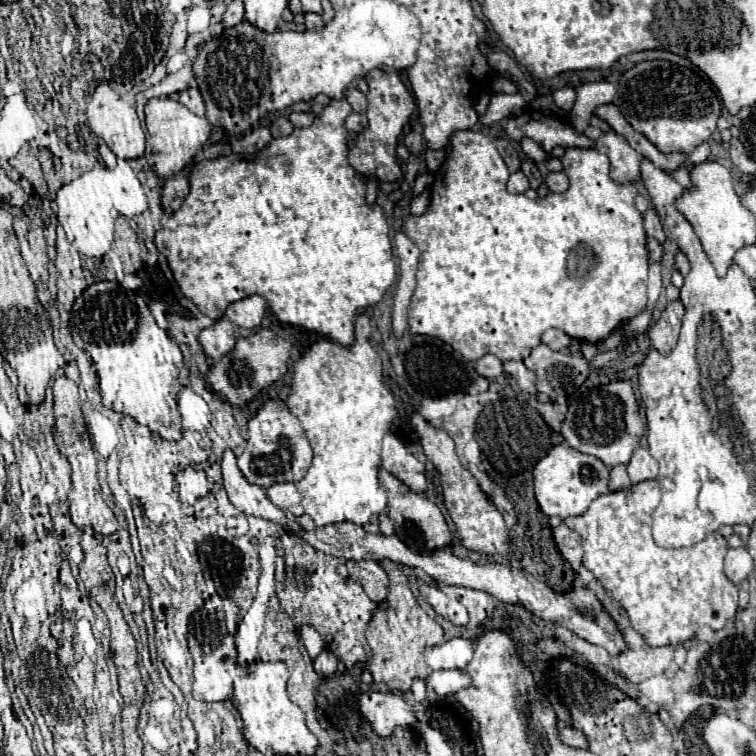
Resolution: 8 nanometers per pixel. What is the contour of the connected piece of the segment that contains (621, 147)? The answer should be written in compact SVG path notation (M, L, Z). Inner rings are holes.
M614 131L600 135L596 149L610 159L610 177L618 183L630 183L640 177L640 155L628 145L624 137Z

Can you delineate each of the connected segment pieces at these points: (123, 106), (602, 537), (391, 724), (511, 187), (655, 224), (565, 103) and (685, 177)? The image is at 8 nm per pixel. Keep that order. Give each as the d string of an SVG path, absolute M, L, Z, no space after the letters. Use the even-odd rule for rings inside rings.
M98 85L94 97L88 103L88 125L94 135L102 137L104 143L114 151L116 157L122 159L140 159L144 155L144 131L140 119L136 115L136 107L126 103L118 93L114 93L108 85Z
M656 479L642 481L630 489L598 497L584 515L568 517L564 523L582 537L584 566L580 566L577 574L584 585L590 588L592 581L598 581L606 587L610 599L626 609L632 627L648 645L676 647L692 639L700 627L720 631L740 609L740 587L724 577L722 561L728 543L720 531L682 549L662 549L654 543L652 523L660 497L662 489Z
M366 691L360 693L358 701L362 713L370 719L372 729L380 737L388 737L394 731L394 727L412 729L418 725L416 711L398 693Z
M516 171L508 179L508 191L510 193L524 193L528 189L528 179L524 177L522 171Z
M648 207L648 211L644 213L644 227L646 227L646 233L656 237L660 243L664 243L664 231L662 231L662 223L654 211L654 207Z
M566 87L566 89L558 89L556 93L552 93L554 97L554 103L562 109L562 111L570 111L574 107L574 99L576 99L576 93L574 89Z
M684 165L680 167L676 173L672 173L672 177L686 189L692 189L692 179L690 179L690 171L694 169L694 165Z

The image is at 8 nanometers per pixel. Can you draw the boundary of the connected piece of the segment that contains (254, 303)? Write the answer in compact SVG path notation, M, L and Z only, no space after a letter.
M252 295L252 297L246 297L242 301L236 301L236 303L228 305L224 315L238 327L256 329L262 321L264 313L266 313L264 299L260 295Z

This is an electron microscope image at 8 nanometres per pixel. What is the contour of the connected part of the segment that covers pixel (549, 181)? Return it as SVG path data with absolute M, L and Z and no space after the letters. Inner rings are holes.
M560 171L560 173L548 173L546 175L546 185L552 193L562 193L568 189L568 177Z

